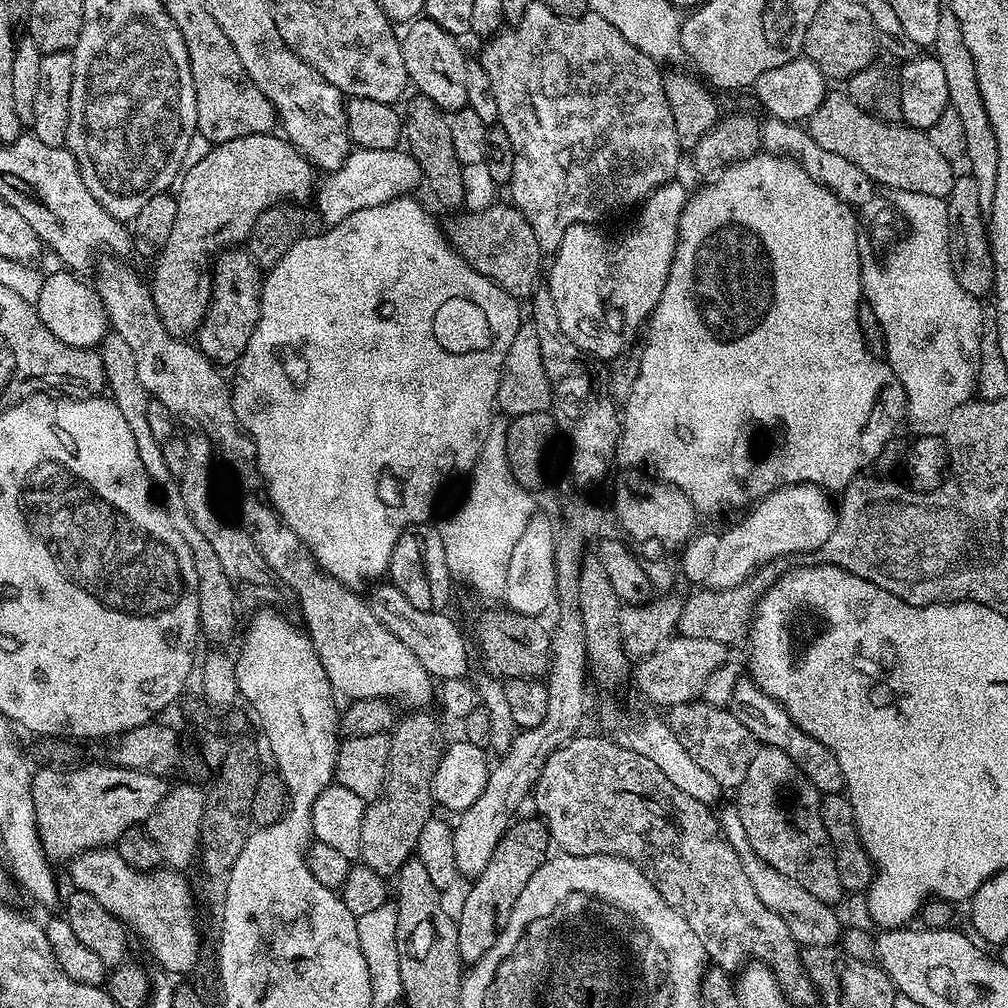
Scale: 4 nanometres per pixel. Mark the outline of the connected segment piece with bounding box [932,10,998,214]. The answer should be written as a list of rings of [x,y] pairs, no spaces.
[[[950,10],[940,13],[937,37],[932,45],[932,52],[936,60],[940,61],[942,70],[945,71],[948,103],[961,116],[962,127],[965,129],[967,152],[965,161],[970,166],[969,175],[972,175],[977,183],[978,206],[981,212],[991,213],[997,182],[998,144],[995,141],[993,127],[986,115],[986,108],[982,104],[974,60],[966,49],[966,44],[962,42],[961,28]]]

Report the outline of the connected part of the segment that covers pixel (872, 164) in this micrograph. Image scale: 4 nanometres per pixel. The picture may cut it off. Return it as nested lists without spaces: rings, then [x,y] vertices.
[[[829,91],[822,106],[818,106],[818,110],[814,110],[814,114],[808,117],[806,131],[812,135],[814,142],[818,142],[818,146],[822,146],[822,150],[830,150],[830,154],[838,154],[841,158],[846,158],[846,162],[854,162],[854,166],[858,166],[858,170],[862,170],[862,174],[866,174],[872,179],[873,185],[885,184],[888,190],[934,194],[946,198],[956,181],[957,173],[952,172],[953,161],[942,158],[941,152],[930,142],[927,131],[909,128],[903,122],[888,124],[869,109],[854,106],[854,102],[850,102],[847,91]]]

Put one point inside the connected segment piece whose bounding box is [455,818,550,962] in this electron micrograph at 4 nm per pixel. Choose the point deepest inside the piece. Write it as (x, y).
(524, 846)

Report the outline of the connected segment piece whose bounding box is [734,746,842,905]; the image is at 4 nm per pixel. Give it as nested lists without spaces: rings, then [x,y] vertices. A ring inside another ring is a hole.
[[[760,746],[746,769],[746,778],[742,778],[740,787],[735,789],[734,806],[742,818],[746,838],[750,838],[750,846],[754,846],[762,862],[798,882],[802,890],[810,890],[823,904],[835,905],[842,889],[830,838],[826,826],[822,826],[821,795],[785,752],[774,750],[774,746]]]

